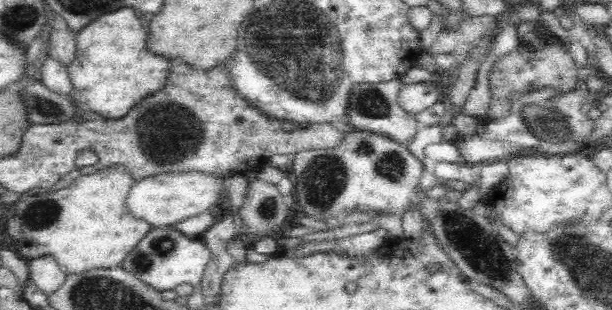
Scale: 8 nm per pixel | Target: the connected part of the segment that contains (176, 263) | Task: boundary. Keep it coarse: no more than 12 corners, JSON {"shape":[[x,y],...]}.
{"shape":[[173,225],[121,266],[156,290],[198,286],[210,253]]}

